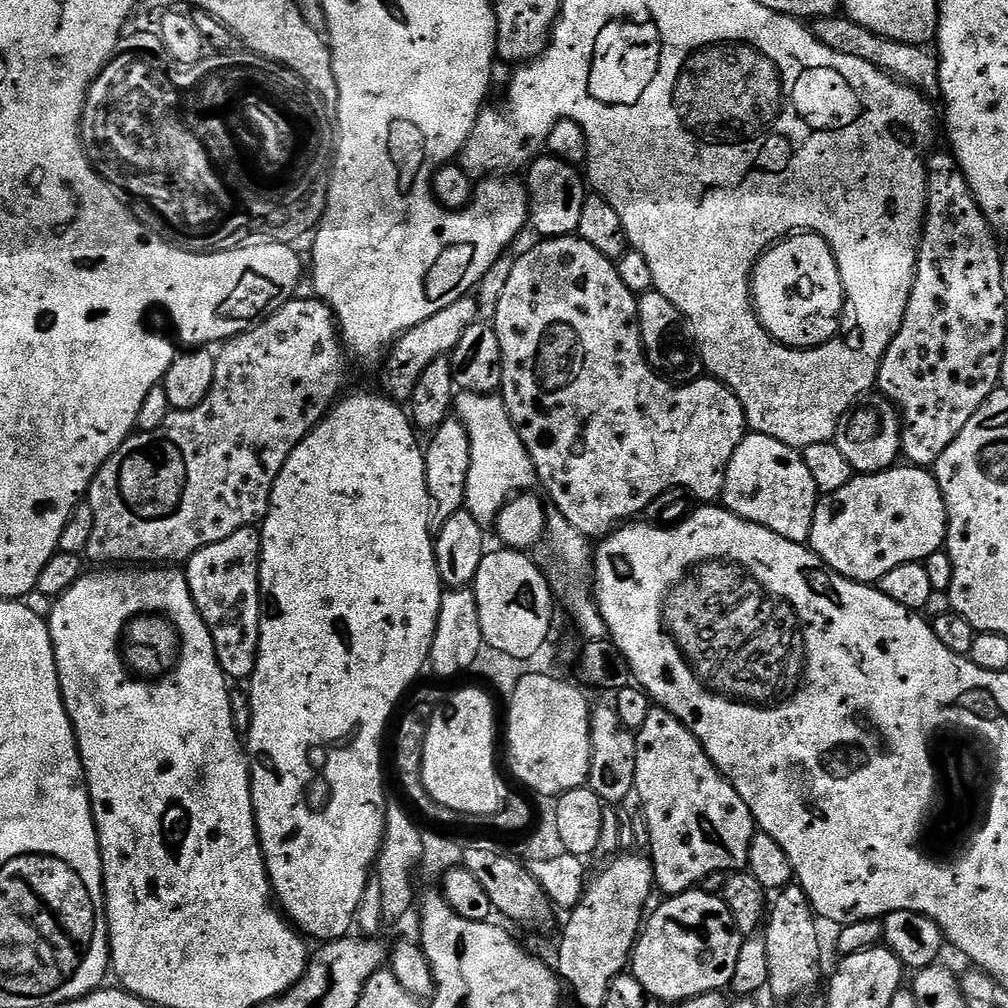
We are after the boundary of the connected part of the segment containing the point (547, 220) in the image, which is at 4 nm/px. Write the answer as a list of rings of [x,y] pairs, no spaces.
[[[541,154],[527,165],[527,172],[528,218],[531,231],[536,231],[537,237],[546,240],[557,240],[579,233],[582,206],[586,206],[586,198],[590,194],[589,185],[581,169],[551,154]]]

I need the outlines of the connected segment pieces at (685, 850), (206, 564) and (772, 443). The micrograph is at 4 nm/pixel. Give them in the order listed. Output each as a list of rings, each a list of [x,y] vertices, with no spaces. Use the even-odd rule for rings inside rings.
[[[653,706],[650,714],[646,714],[646,722],[642,722],[642,726],[636,732],[636,786],[634,789],[635,799],[640,799],[640,804],[644,807],[644,820],[648,823],[648,848],[650,859],[652,861],[652,879],[655,887],[664,891],[665,897],[681,896],[684,892],[693,891],[703,882],[707,876],[712,876],[715,872],[724,872],[723,874],[731,874],[747,869],[748,859],[750,858],[750,842],[757,834],[756,820],[750,814],[750,806],[746,806],[746,802],[742,802],[742,798],[738,794],[738,790],[734,790],[734,786],[723,776],[714,766],[714,762],[706,754],[706,750],[698,742],[698,738],[694,738],[694,734],[690,734],[690,730],[686,730],[684,723],[678,718],[674,718],[674,714],[670,714],[666,709],[659,706]]]
[[[255,527],[243,528],[230,538],[222,538],[222,542],[214,542],[202,550],[198,550],[186,561],[188,589],[194,598],[194,606],[198,606],[198,614],[202,614],[202,622],[210,630],[216,647],[216,657],[220,669],[229,681],[247,681],[256,669],[256,655],[260,649],[260,613],[262,597],[260,594],[260,533]]]
[[[761,432],[745,435],[744,441],[734,450],[727,468],[724,469],[723,507],[755,524],[774,530],[782,538],[795,544],[807,545],[812,538],[812,523],[818,493],[814,478],[810,478],[810,470],[806,470],[803,455],[797,449],[778,442],[778,438],[770,438]]]

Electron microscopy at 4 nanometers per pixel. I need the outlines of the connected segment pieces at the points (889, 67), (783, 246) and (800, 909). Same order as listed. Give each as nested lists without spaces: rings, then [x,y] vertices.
[[[837,14],[821,20],[813,20],[810,24],[813,34],[830,50],[838,54],[850,54],[850,58],[862,58],[862,62],[870,62],[870,66],[881,68],[889,76],[914,88],[919,88],[925,94],[936,94],[940,90],[940,61],[935,55],[927,52],[927,47],[917,46],[912,42],[882,38],[874,30],[866,30],[851,18]]]
[[[793,234],[773,244],[752,272],[752,303],[764,329],[788,348],[818,348],[837,339],[846,297],[832,247],[815,234]]]
[[[793,882],[775,893],[766,916],[762,937],[767,946],[768,992],[780,999],[790,1000],[810,991],[820,978],[823,947],[820,944],[821,929],[816,929],[812,904],[800,885]]]

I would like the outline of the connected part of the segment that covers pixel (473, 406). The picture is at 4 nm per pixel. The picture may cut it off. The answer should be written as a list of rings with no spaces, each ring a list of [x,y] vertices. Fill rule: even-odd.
[[[460,392],[454,400],[454,416],[466,426],[470,438],[472,465],[468,475],[466,510],[480,524],[488,526],[512,497],[537,487],[536,467],[499,395]]]

